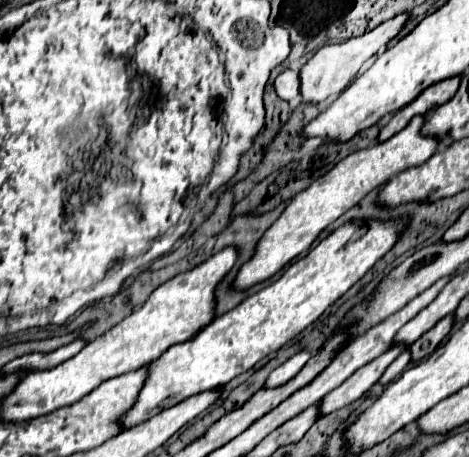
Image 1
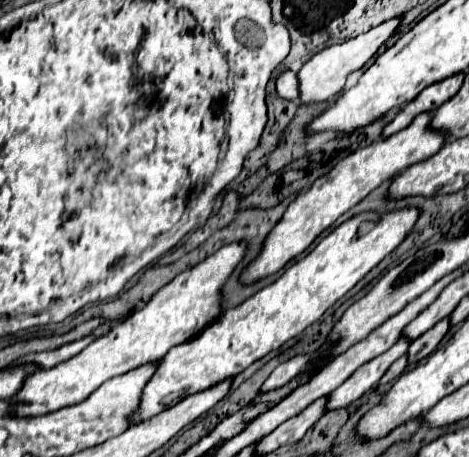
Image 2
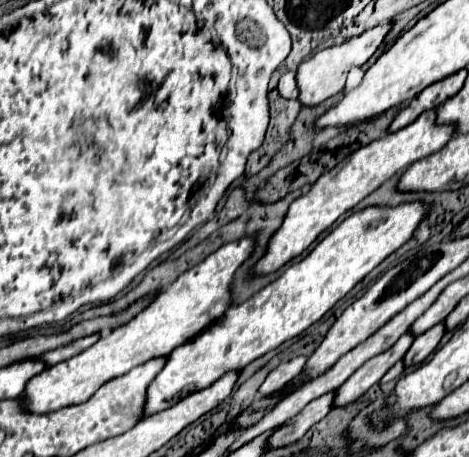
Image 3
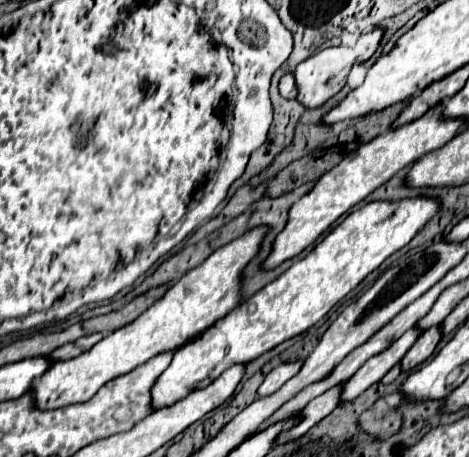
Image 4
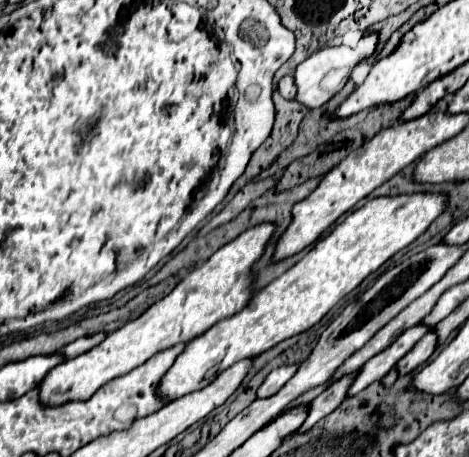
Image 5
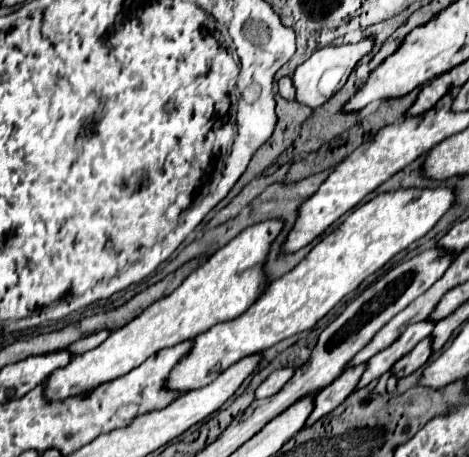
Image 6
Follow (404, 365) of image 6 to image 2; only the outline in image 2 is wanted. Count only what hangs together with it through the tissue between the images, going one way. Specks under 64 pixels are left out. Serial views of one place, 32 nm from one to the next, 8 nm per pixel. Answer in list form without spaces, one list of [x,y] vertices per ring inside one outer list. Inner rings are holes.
[[[444,318],[434,328],[430,328],[420,338],[416,338],[408,348],[408,362],[418,364],[424,358],[428,358],[436,350],[436,346],[440,344],[440,340],[448,334],[448,330],[450,330],[450,318]]]

